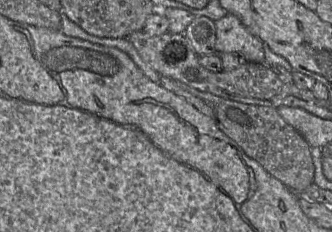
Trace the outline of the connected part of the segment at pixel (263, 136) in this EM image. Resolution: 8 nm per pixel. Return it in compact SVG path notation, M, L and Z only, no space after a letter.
M162 76L159 85L184 98L201 113L214 118L219 128L248 157L258 162L271 176L281 181L291 191L302 193L313 184L315 167L312 147L299 132L285 122L276 108L225 99L166 76Z

